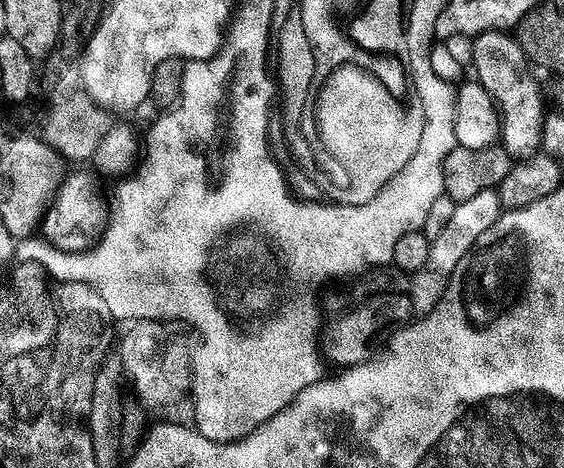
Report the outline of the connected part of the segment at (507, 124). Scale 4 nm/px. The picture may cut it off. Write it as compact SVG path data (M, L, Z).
M484 30L476 35L471 42L471 63L473 62L472 77L476 83L486 90L487 96L496 107L499 115L499 142L504 146L506 152L514 159L528 158L541 145L541 94L537 91L537 82L533 79L534 71L531 63L525 57L523 48L517 43L512 33L499 30Z

